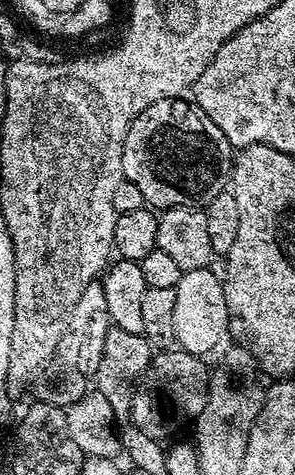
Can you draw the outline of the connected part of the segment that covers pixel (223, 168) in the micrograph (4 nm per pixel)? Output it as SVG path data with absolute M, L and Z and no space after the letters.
M182 96L170 97L169 99L157 99L129 127L125 135L125 143L121 151L121 167L123 176L129 183L141 191L144 202L152 210L164 209L198 209L206 207L213 199L217 199L219 193L224 192L225 182L229 177L229 162L233 157L233 146L225 139L221 127L213 123L199 109L198 105Z

